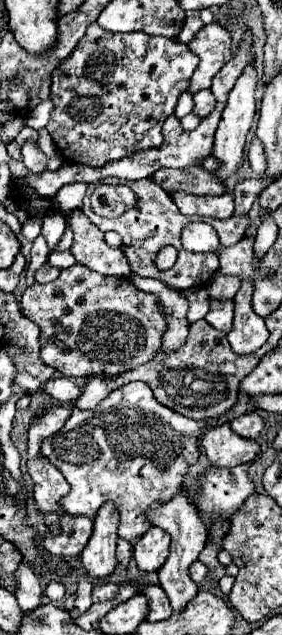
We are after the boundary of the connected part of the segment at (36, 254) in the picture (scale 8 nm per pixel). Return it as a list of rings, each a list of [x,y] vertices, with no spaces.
[[[37,236],[33,240],[33,248],[31,248],[31,262],[29,262],[29,268],[27,268],[27,286],[31,286],[35,280],[33,280],[33,274],[47,262],[47,242],[43,236]]]

